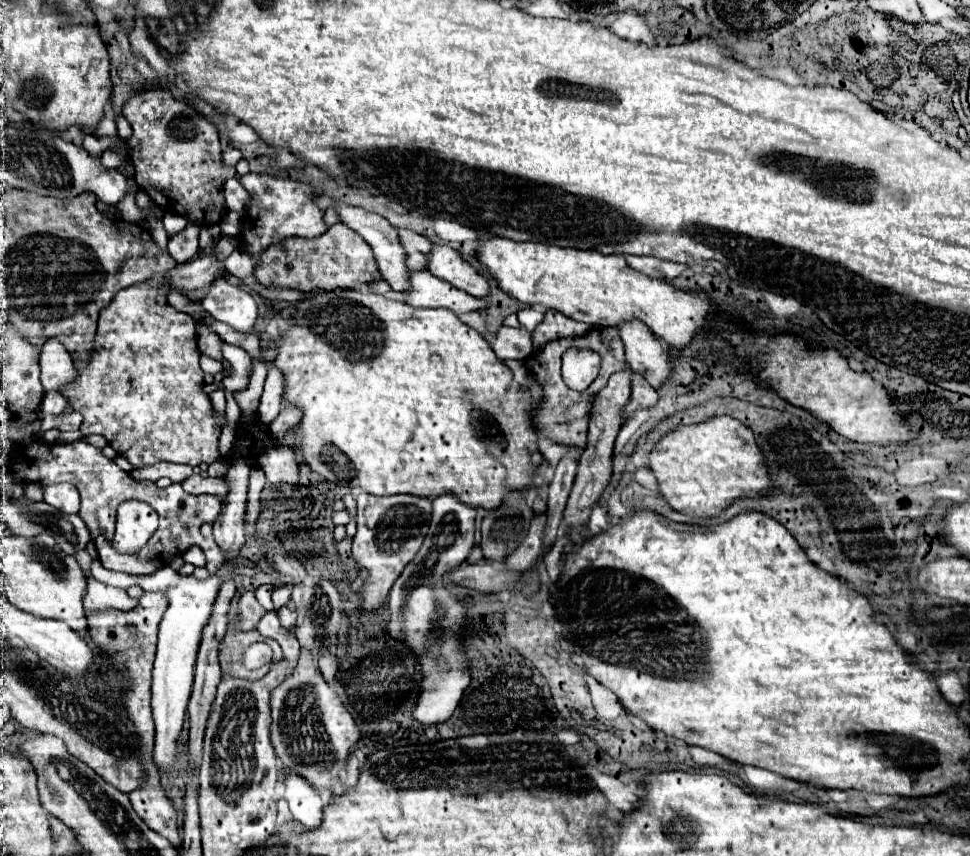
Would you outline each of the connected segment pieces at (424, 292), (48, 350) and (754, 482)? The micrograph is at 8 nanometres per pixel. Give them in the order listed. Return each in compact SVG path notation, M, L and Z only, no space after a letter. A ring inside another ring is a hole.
M410 271L408 275L410 289L400 291L404 301L412 307L446 307L456 315L478 311L484 307L482 299L476 299L450 283L434 277L428 271Z
M54 339L44 343L40 353L40 381L44 391L58 391L78 379L78 371L68 351Z
M720 415L710 417L706 421L694 423L694 425L678 425L676 429L668 431L658 443L654 443L652 451L648 453L650 459L650 471L654 473L658 481L660 495L680 513L692 515L692 517L714 517L718 515L726 505L730 505L738 497L756 497L758 493L766 491L770 487L768 469L764 465L762 453L754 441L754 433L736 421L734 417Z

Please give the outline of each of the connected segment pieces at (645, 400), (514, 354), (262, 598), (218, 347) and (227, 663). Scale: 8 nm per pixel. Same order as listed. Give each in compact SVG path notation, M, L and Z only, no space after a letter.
M638 373L632 375L632 391L634 391L634 407L628 407L628 411L624 411L624 419L628 419L640 405L650 407L650 405L654 405L656 399L658 399L656 389L650 387L650 385L642 379L642 375L638 375Z
M502 325L496 333L496 341L492 345L494 353L506 361L506 359L528 359L534 351L532 333L524 327L506 327Z
M264 583L264 585L256 587L256 599L260 601L260 605L264 609L272 609L272 599L270 599L272 591L274 591L274 585L270 585L270 583Z
M196 319L196 331L198 331L196 341L198 341L200 353L204 353L216 361L224 361L224 357L222 357L222 343L224 341L216 331L212 331L212 325L208 325L202 319Z
M240 593L234 595L234 601L230 601L230 611L228 611L228 631L226 635L220 639L220 645L218 645L218 659L220 659L220 669L228 675L234 675L234 677L240 677L240 679L262 679L270 665L264 665L256 671L246 671L242 665L240 665L240 651L244 649L244 643L252 643L252 641L264 641L268 645L272 645L272 651L274 651L274 657L272 657L272 663L278 663L282 659L282 649L278 645L278 641L270 639L270 637L262 637L256 629L252 631L236 631L236 625L238 625L238 599L240 599Z

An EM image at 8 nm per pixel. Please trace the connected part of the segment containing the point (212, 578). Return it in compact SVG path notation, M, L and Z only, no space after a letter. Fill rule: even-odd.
M98 559L90 561L90 573L96 581L120 589L128 589L130 585L140 585L144 591L156 591L168 597L170 605L160 621L158 631L158 653L152 671L152 713L156 723L156 747L154 747L154 763L166 775L174 773L176 765L176 751L178 751L178 737L182 731L184 715L188 697L192 691L194 679L194 663L196 653L202 639L202 629L210 619L214 601L218 597L220 585L224 583L222 575L208 575L206 579L196 579L194 575L182 575L172 567L160 567L150 575L128 575L128 573L114 573L102 567Z

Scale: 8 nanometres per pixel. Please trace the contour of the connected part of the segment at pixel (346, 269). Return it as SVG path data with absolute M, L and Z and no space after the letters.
M336 223L324 235L314 239L286 237L278 243L266 247L254 265L254 279L264 287L286 287L298 291L316 291L316 289L346 289L354 287L356 281L370 283L380 279L380 273L374 263L374 255L368 243L350 231L350 227Z

